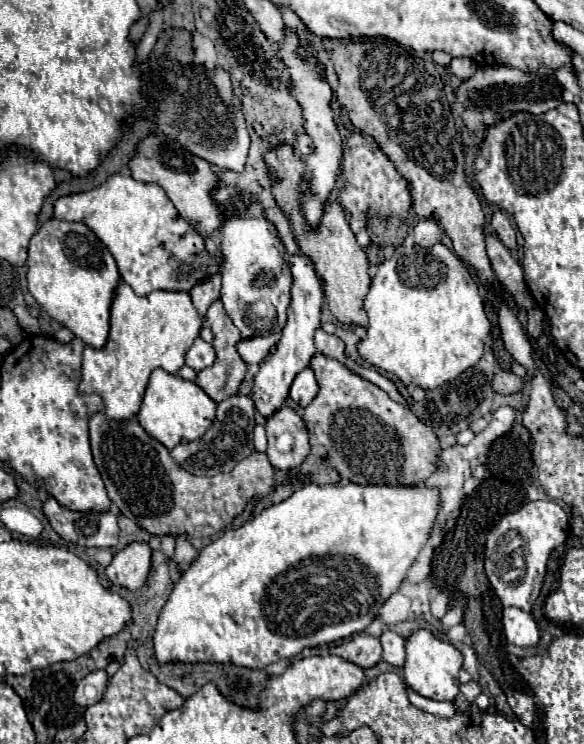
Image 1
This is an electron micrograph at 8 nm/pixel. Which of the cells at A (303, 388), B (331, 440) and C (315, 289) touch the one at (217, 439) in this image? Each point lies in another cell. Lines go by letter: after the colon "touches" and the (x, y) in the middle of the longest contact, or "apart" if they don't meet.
A: apart
B: apart
C: touches (253, 401)

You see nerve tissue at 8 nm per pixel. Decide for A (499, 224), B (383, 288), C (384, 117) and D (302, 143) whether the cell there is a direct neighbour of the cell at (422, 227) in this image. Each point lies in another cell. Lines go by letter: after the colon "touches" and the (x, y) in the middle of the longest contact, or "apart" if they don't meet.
A: apart
B: touches (425, 247)
C: touches (435, 220)
D: apart

